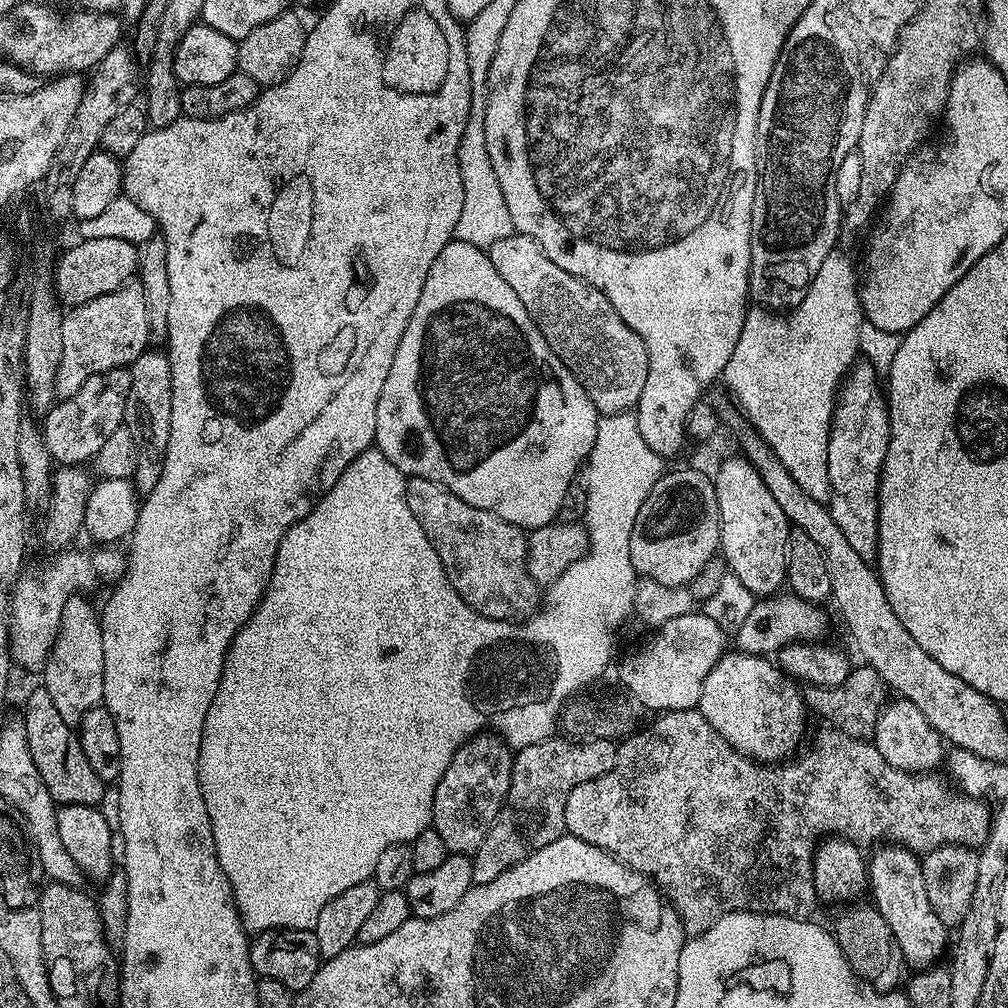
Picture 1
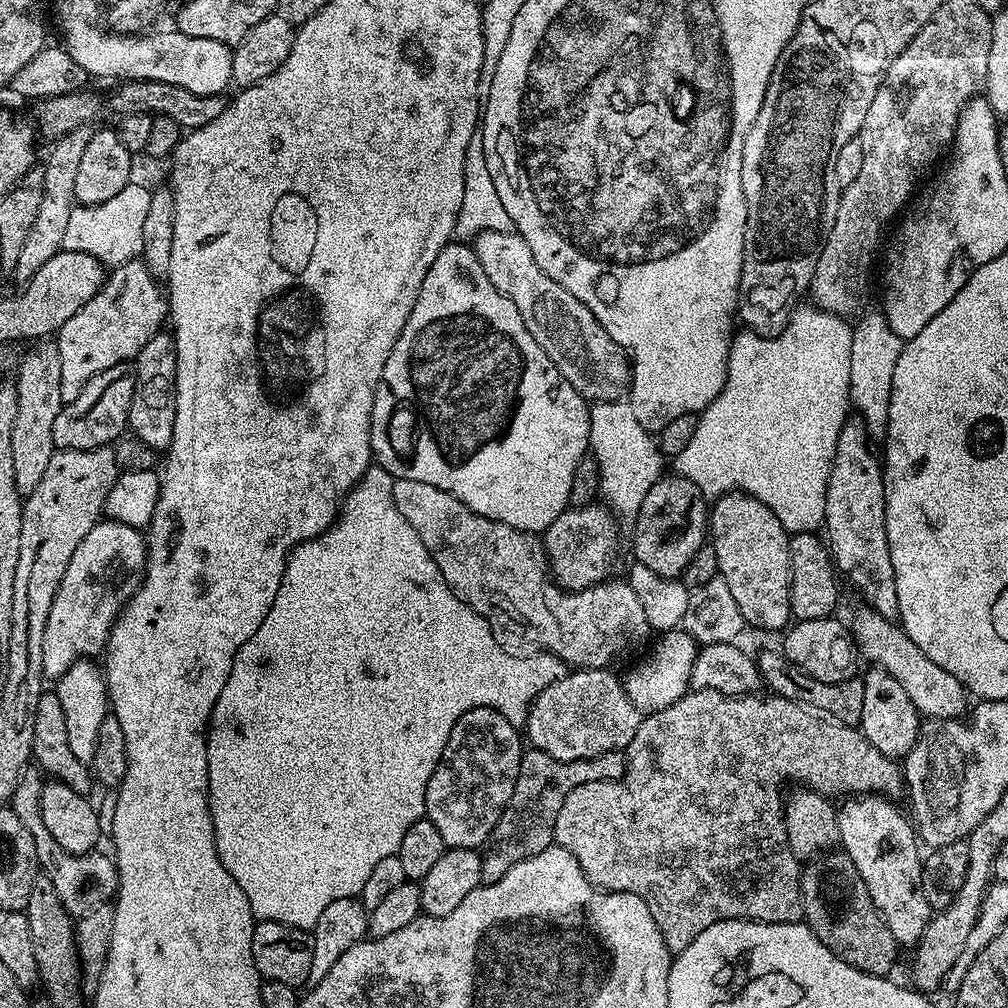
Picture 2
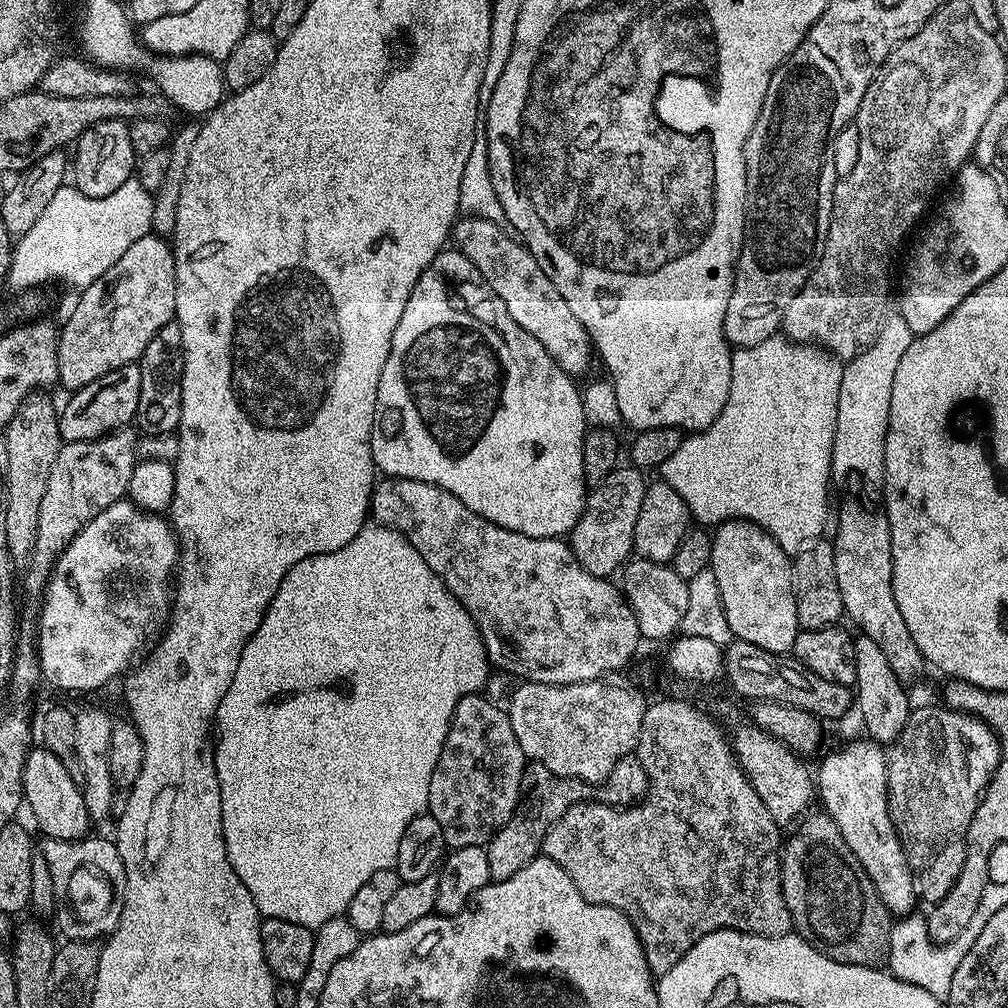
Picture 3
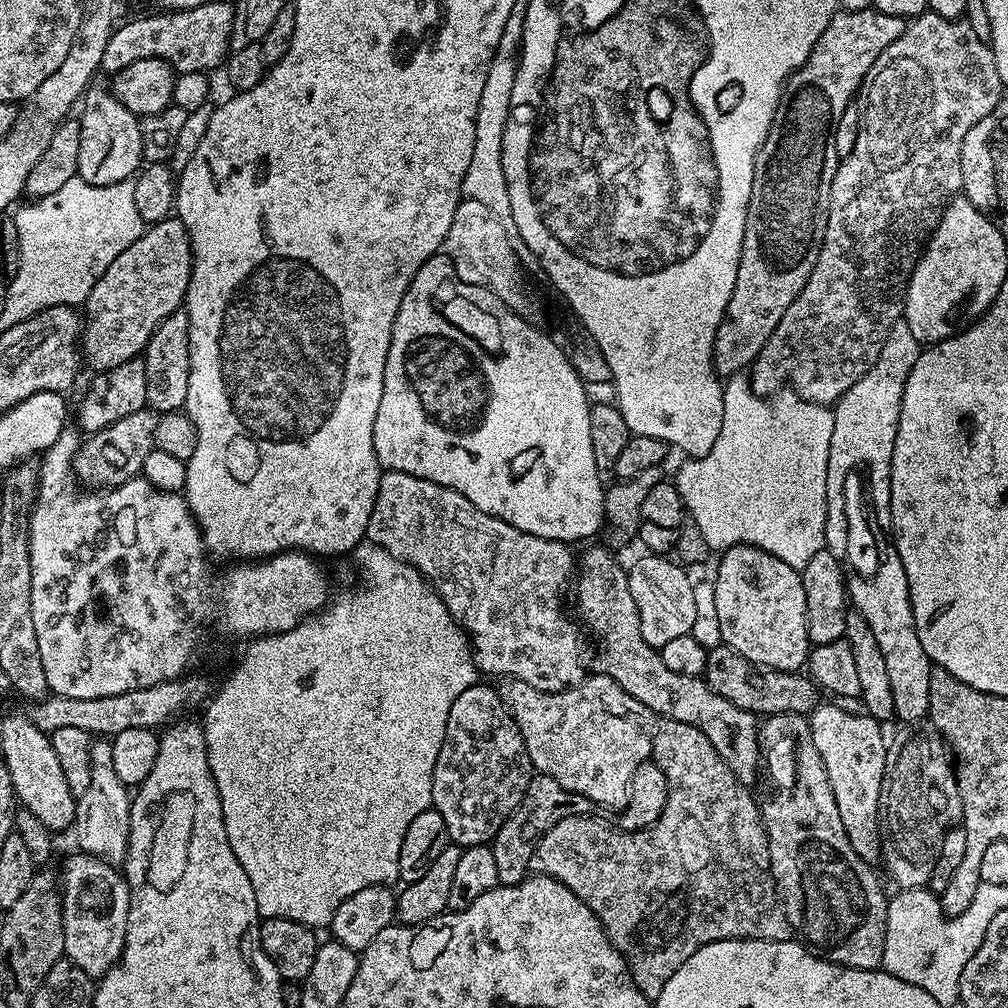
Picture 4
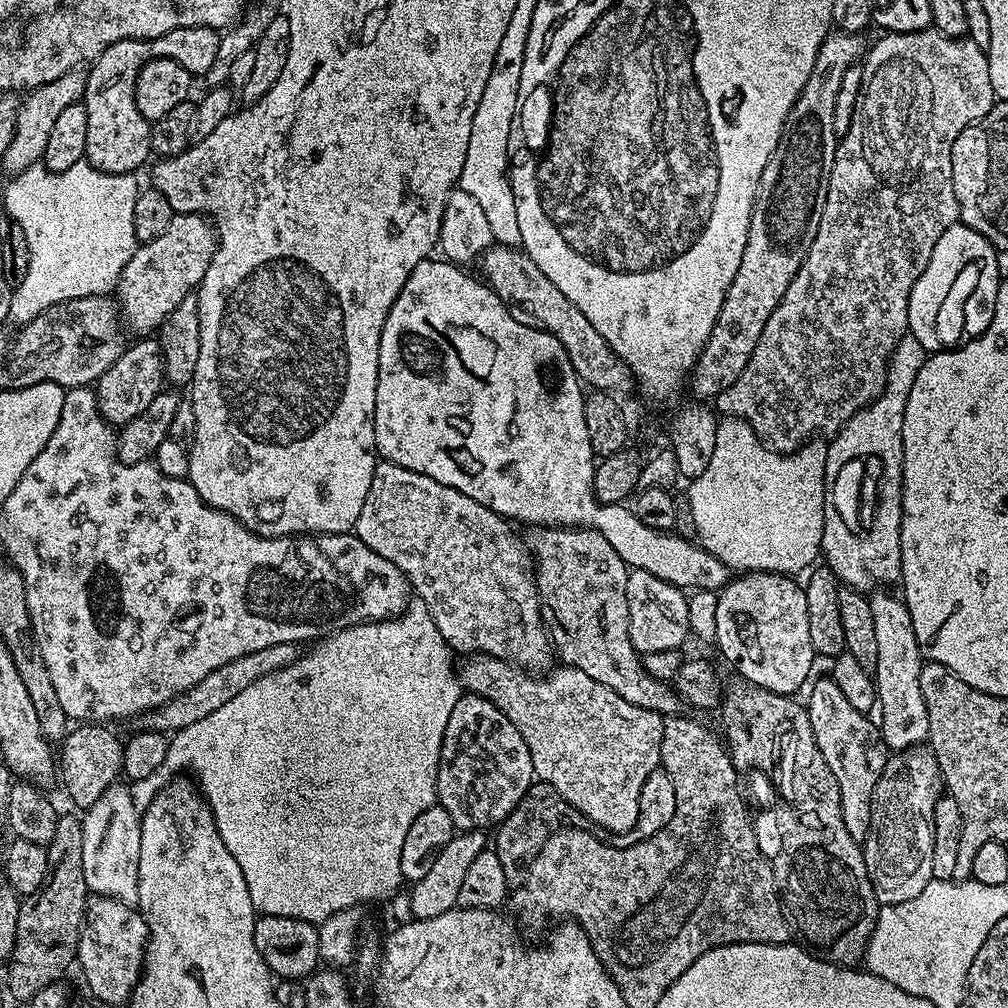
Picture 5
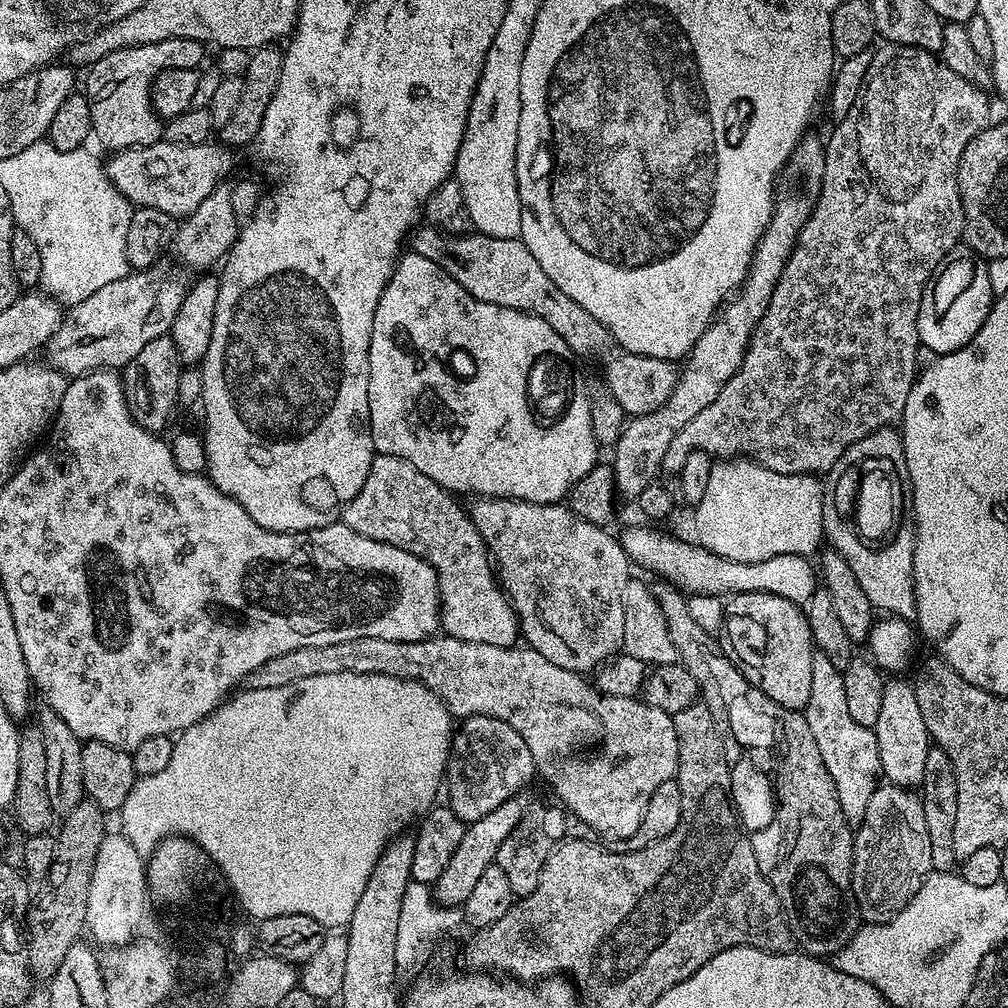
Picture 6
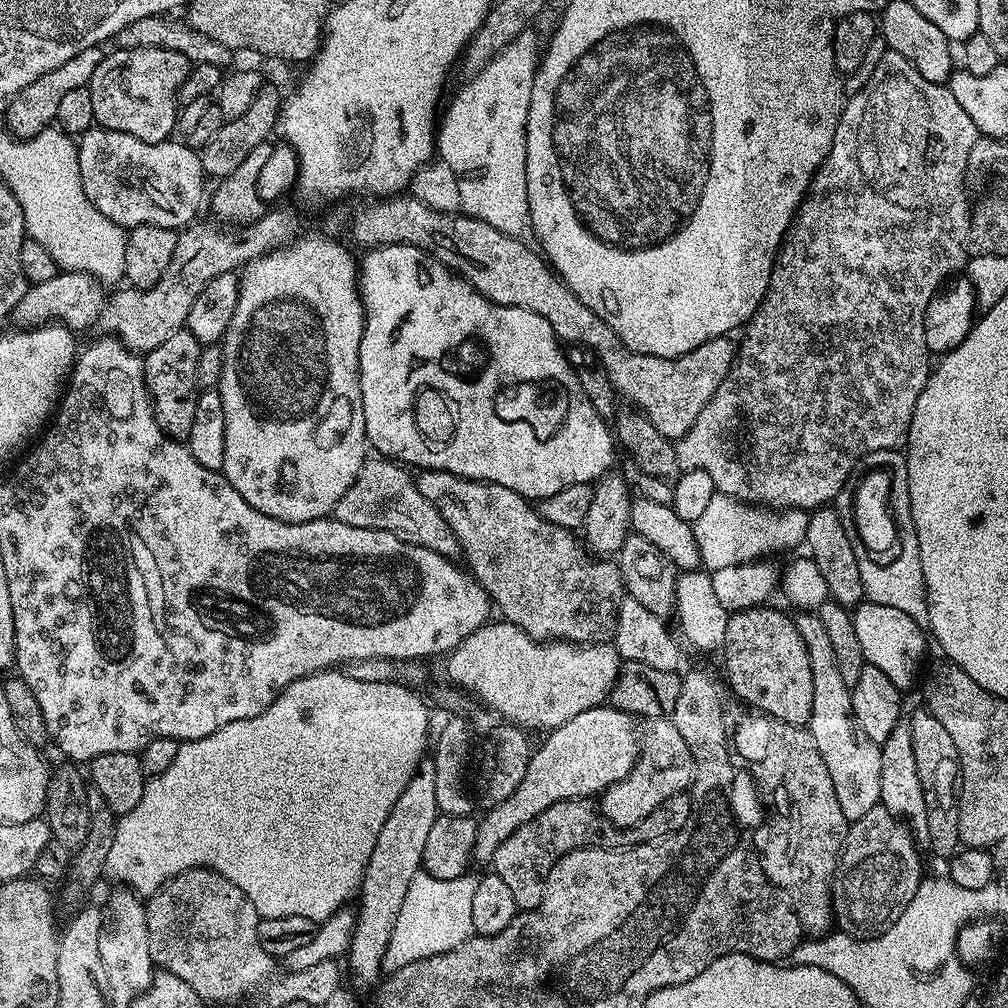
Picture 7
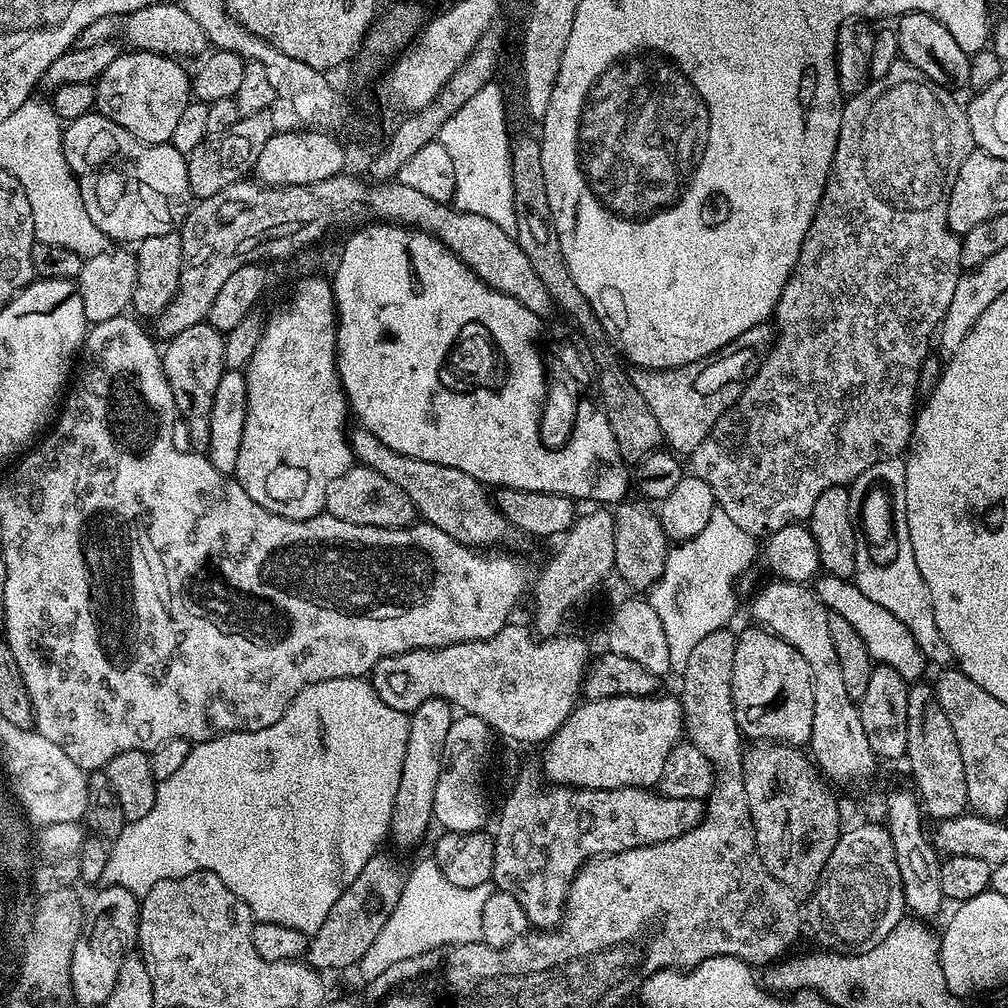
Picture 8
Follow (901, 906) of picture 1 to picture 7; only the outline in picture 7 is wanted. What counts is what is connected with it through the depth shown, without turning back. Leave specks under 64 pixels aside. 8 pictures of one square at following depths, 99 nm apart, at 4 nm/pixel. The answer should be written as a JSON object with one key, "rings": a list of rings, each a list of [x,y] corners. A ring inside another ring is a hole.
{"rings":[[[804,610],[795,617],[796,629],[802,634],[802,642],[806,642],[808,653],[810,654],[810,670],[814,678],[814,706],[812,707],[812,717],[809,718],[806,725],[811,732],[814,742],[818,746],[818,754],[822,754],[822,762],[826,762],[826,770],[830,770],[830,782],[834,782],[834,794],[838,794],[838,802],[836,807],[842,810],[842,814],[848,821],[862,818],[862,814],[867,814],[869,810],[874,810],[880,804],[880,791],[882,790],[882,754],[880,753],[880,745],[875,744],[870,738],[866,738],[866,734],[862,731],[862,726],[858,726],[858,722],[854,718],[854,706],[852,705],[852,690],[846,686],[846,682],[842,682],[842,673],[838,671],[838,662],[834,659],[834,646],[830,646],[830,638],[826,634],[826,626],[822,626],[819,615],[812,610]]]}

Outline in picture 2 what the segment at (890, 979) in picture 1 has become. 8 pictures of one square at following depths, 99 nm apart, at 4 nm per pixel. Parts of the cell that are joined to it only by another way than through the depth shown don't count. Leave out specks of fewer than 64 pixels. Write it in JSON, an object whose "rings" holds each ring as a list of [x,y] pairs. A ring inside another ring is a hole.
{"rings":[[[829,850],[803,865],[800,874],[800,897],[804,903],[803,923],[818,933],[828,949],[842,962],[871,976],[887,977],[896,964],[898,945],[890,926],[881,918],[858,874],[858,866],[850,862],[843,850]]]}

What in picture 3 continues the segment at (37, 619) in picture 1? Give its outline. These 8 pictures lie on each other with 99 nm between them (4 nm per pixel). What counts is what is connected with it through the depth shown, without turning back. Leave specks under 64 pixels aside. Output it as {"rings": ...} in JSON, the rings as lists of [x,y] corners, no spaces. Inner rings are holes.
{"rings":[[[127,498],[114,502],[114,506],[106,506],[106,510],[102,510],[102,514],[98,514],[92,519],[69,542],[60,559],[56,561],[42,593],[44,609],[41,610],[40,616],[38,615],[38,651],[40,653],[40,674],[43,683],[45,685],[47,683],[53,684],[54,687],[61,688],[64,692],[92,692],[95,688],[100,688],[103,684],[110,683],[120,671],[123,673],[133,663],[133,661],[131,662],[132,655],[139,650],[140,643],[144,640],[144,631],[151,626],[152,619],[159,614],[160,607],[163,604],[165,607],[169,603],[170,581],[173,579],[177,563],[178,545],[176,543],[176,533],[172,531],[171,523],[163,515],[145,512],[143,508],[136,507]]]}

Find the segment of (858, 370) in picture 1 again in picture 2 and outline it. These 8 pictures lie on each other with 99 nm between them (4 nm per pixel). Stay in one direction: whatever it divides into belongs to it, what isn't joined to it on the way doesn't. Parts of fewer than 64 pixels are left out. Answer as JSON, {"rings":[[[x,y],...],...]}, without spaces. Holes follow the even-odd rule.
{"rings":[[[859,419],[847,421],[838,438],[830,478],[826,486],[826,514],[823,527],[828,528],[826,543],[839,575],[860,591],[867,607],[888,620],[900,615],[898,594],[894,586],[894,562],[890,562],[890,546],[886,534],[886,502],[884,501],[884,469],[872,453],[868,429]]]}

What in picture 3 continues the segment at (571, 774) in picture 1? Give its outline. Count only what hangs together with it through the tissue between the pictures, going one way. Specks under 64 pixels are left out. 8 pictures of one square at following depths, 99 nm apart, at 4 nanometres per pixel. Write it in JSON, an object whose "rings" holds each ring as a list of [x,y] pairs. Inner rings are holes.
{"rings":[[[635,754],[621,758],[604,782],[598,785],[587,784],[584,780],[575,780],[569,776],[559,776],[546,770],[546,766],[541,764],[525,763],[520,800],[514,814],[486,845],[492,880],[505,880],[518,874],[522,866],[541,855],[546,830],[550,830],[550,826],[554,826],[554,822],[558,822],[558,818],[562,818],[562,814],[570,810],[570,806],[591,800],[613,806],[631,806],[637,803],[647,790],[646,770]]]}

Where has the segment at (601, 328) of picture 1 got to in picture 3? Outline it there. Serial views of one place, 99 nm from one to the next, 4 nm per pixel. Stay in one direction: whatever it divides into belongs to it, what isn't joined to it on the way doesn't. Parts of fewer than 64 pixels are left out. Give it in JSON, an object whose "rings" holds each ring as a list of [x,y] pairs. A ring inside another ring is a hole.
{"rings":[[[477,216],[457,219],[454,244],[472,265],[475,275],[492,288],[494,294],[502,298],[502,302],[506,302],[510,318],[514,318],[522,330],[534,334],[534,338],[542,342],[563,372],[573,378],[580,378],[594,361],[592,337],[584,324],[574,316],[574,310],[570,310],[566,298],[558,294],[554,282],[546,278],[542,266],[538,266],[530,250],[508,228]]]}

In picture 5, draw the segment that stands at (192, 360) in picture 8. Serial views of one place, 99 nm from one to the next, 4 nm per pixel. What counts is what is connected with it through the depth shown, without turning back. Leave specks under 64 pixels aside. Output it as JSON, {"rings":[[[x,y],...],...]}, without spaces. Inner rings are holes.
{"rings":[[[140,338],[136,345],[125,347],[123,354],[102,374],[94,385],[96,401],[100,407],[100,413],[105,420],[113,426],[129,424],[138,414],[154,402],[154,398],[165,387],[164,359],[160,349],[160,341],[156,338]]]}

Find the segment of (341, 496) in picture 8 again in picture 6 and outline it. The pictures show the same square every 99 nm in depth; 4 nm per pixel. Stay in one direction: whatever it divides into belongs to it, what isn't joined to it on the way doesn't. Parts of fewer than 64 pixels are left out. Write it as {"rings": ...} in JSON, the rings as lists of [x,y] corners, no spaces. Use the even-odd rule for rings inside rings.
{"rings":[[[373,455],[370,462],[370,474],[366,474],[366,482],[362,482],[362,490],[354,494],[354,498],[344,508],[342,522],[350,526],[350,530],[358,530],[366,538],[374,538],[374,542],[386,542],[390,546],[398,546],[398,550],[406,550],[418,558],[422,558],[434,570],[440,587],[440,628],[454,638],[462,638],[466,642],[486,642],[490,646],[513,647],[520,633],[520,621],[512,609],[511,602],[494,571],[488,548],[484,545],[478,526],[468,516],[467,507],[459,504],[457,497],[442,487],[438,482],[426,478],[422,470],[418,470],[409,460],[397,456]]]}

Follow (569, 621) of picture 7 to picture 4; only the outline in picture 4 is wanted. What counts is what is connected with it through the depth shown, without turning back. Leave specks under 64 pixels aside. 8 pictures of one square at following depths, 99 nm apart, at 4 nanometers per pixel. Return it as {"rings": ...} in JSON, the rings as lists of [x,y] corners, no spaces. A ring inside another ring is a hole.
{"rings":[[[588,548],[578,556],[574,592],[575,588],[579,619],[585,629],[596,631],[596,640],[600,643],[600,653],[594,656],[595,667],[597,664],[603,675],[614,678],[622,690],[638,698],[642,706],[651,710],[653,717],[686,722],[702,730],[702,734],[710,738],[710,746],[718,750],[722,762],[726,762],[736,779],[745,786],[752,786],[756,780],[756,767],[759,769],[762,764],[757,717],[734,706],[734,702],[726,702],[726,698],[713,692],[700,676],[678,674],[666,667],[659,651],[642,638],[638,606],[634,606],[634,598],[630,598],[625,565],[620,565],[604,548]]]}

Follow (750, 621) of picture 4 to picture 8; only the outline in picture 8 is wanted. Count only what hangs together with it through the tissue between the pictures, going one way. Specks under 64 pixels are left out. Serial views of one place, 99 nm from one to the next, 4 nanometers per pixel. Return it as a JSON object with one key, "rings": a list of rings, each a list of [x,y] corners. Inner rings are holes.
{"rings":[[[751,626],[743,633],[742,631],[736,637],[736,649],[734,650],[734,678],[732,679],[732,697],[734,698],[734,718],[738,722],[741,733],[745,737],[748,736],[752,740],[764,740],[760,742],[771,742],[774,744],[786,744],[789,746],[804,746],[811,741],[812,731],[814,730],[814,686],[812,685],[812,675],[810,674],[810,666],[806,666],[806,658],[802,658],[802,654],[798,654],[798,650],[794,646],[790,646],[790,642],[786,642],[782,638],[778,638],[766,628],[759,626]]]}

